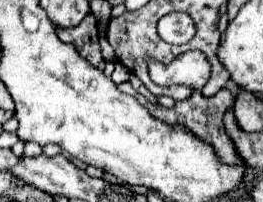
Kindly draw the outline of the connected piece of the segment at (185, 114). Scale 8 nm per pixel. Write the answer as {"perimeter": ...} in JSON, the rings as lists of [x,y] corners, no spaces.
{"perimeter":[[[120,83],[118,89],[122,93],[134,96],[143,106],[146,105],[150,115],[156,115],[156,119],[162,119],[164,123],[170,123],[170,125],[184,125],[188,131],[194,131],[194,135],[198,135],[198,139],[202,139],[204,143],[210,143],[210,147],[214,147],[214,153],[218,153],[218,159],[222,159],[222,163],[226,163],[226,165],[240,165],[242,163],[242,159],[234,151],[230,137],[224,133],[224,113],[234,105],[234,97],[228,89],[218,91],[214,97],[204,97],[200,91],[194,91],[192,97],[188,99],[188,103],[176,103],[172,109],[164,109],[164,107],[152,105],[148,101],[145,103],[145,97],[134,91],[130,83]]]}

